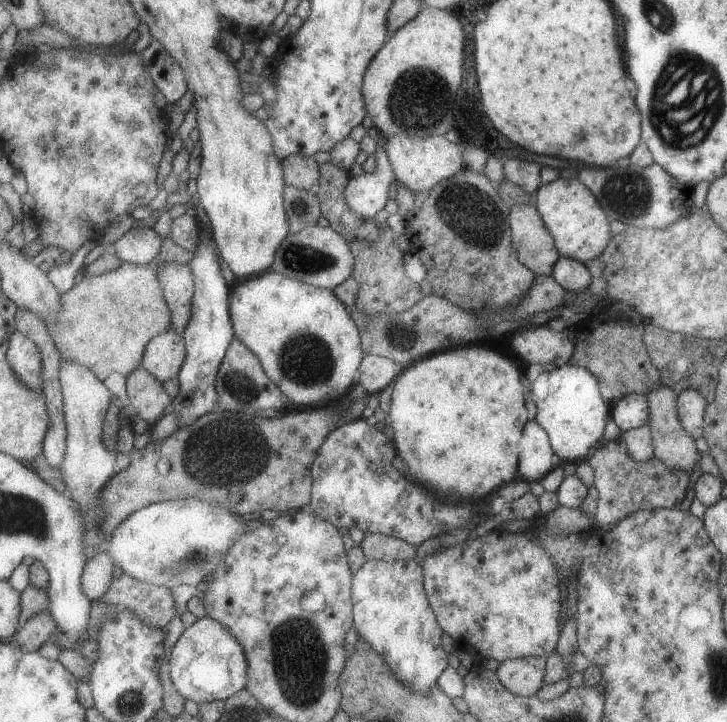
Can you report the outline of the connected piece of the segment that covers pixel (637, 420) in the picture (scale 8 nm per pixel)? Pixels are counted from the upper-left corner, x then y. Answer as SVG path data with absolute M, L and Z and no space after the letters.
M627 393L611 405L611 413L617 426L626 431L648 424L648 404L645 395Z

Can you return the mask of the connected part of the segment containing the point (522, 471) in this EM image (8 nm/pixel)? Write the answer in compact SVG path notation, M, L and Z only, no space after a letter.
M535 419L522 428L518 446L518 474L527 482L540 478L563 461L553 452L546 430Z

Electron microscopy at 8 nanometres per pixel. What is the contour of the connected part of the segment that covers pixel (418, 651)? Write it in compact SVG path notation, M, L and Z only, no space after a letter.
M368 560L354 574L352 586L354 628L357 634L383 655L393 672L420 693L428 695L449 666L449 654L443 648L444 628L430 603L424 583L424 568L419 560Z

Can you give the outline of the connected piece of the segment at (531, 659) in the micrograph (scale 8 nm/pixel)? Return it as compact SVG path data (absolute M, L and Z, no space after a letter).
M528 656L502 661L497 669L501 682L515 696L530 697L535 695L544 684L543 657Z

